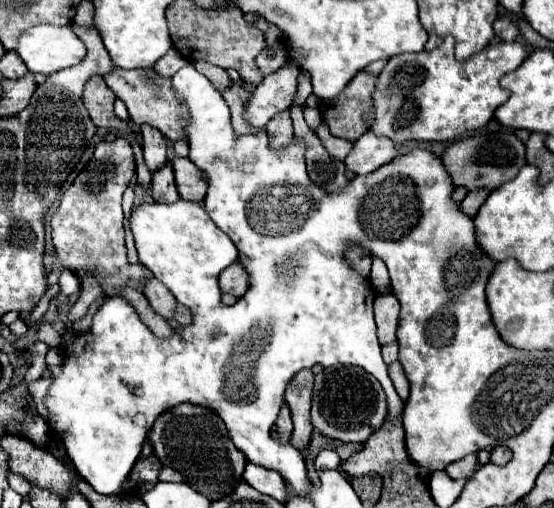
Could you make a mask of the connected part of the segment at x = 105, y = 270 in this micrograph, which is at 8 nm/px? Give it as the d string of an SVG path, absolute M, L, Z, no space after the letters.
M118 137L112 143L100 143L94 151L92 161L76 177L76 181L64 193L56 213L52 215L52 241L56 247L56 257L60 265L70 269L82 285L80 299L72 305L68 319L78 321L86 315L88 307L98 297L126 295L128 301L136 307L138 315L156 337L172 337L174 329L166 319L154 313L150 303L144 299L144 293L128 289L128 261L124 245L124 213L122 213L122 193L126 191L132 175L136 171L132 145Z

